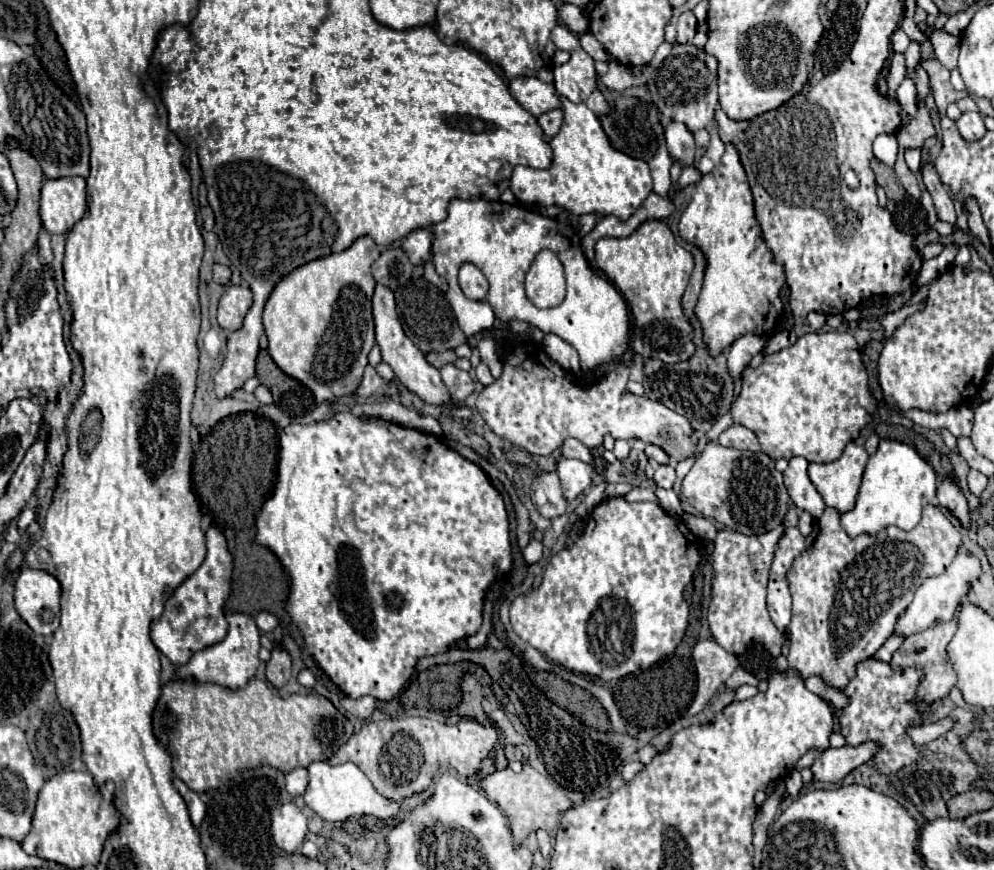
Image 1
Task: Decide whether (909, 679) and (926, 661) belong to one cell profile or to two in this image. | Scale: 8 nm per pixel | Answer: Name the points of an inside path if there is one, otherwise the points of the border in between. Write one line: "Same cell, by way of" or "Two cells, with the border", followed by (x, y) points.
Two cells, with the border (889, 662), (889, 665), (896, 672), (903, 672), (908, 668), (923, 671), (924, 675), (921, 681), (919, 681), (914, 701), (929, 705)

